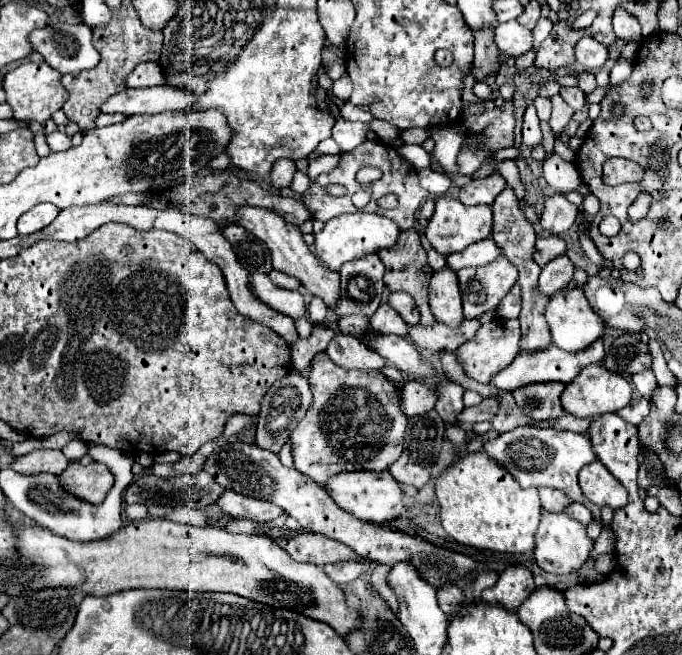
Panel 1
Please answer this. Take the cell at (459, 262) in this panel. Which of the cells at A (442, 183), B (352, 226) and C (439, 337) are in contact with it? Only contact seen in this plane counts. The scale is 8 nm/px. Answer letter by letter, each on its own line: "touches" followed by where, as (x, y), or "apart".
A: apart
B: apart
C: apart

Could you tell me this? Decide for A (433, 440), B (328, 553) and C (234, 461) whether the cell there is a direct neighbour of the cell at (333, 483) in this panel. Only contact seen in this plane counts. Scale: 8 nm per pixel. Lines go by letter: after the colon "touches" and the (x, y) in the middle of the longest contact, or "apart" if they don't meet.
A: touches (393, 477)
B: apart
C: touches (345, 510)

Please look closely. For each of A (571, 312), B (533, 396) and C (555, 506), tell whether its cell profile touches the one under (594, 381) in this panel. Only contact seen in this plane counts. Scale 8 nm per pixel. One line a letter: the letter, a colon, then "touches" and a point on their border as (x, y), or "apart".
A: apart
B: touches (561, 401)
C: apart

